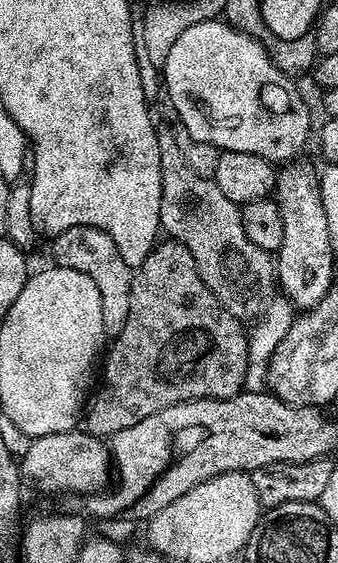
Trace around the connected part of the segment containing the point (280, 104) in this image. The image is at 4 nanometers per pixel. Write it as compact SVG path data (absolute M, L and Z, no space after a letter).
M220 18L204 19L187 29L183 29L183 33L179 33L178 39L175 40L175 45L171 45L171 53L167 53L163 74L165 74L165 91L169 94L169 103L173 106L178 121L185 126L186 133L190 135L188 138L194 143L207 143L218 152L255 153L255 157L263 157L268 163L285 165L300 156L297 154L304 149L305 142L309 139L309 107L301 100L300 93L293 88L294 80L274 65L273 58L270 57L264 44L248 36L247 33L236 31L231 24Z

